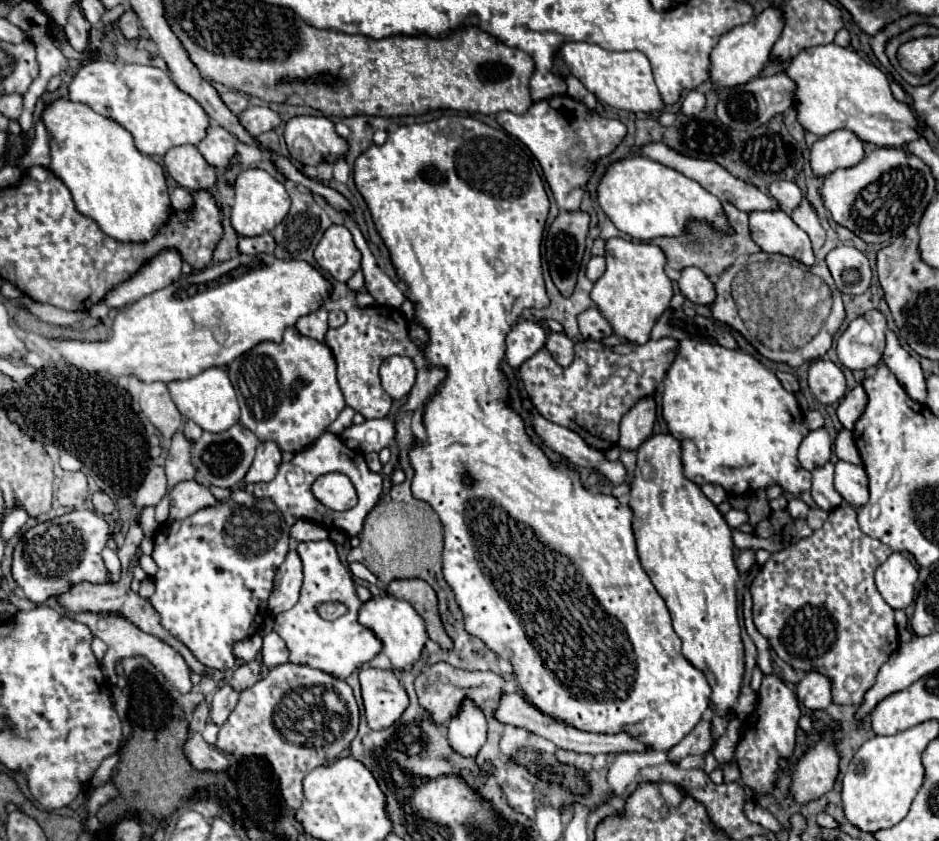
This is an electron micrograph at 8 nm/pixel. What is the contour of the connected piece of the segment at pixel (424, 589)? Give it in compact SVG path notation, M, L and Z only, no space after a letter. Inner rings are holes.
M396 579L388 585L388 591L398 597L406 599L426 621L426 629L432 641L436 641L442 649L452 649L452 639L448 637L440 615L438 615L438 599L434 589L422 579Z

